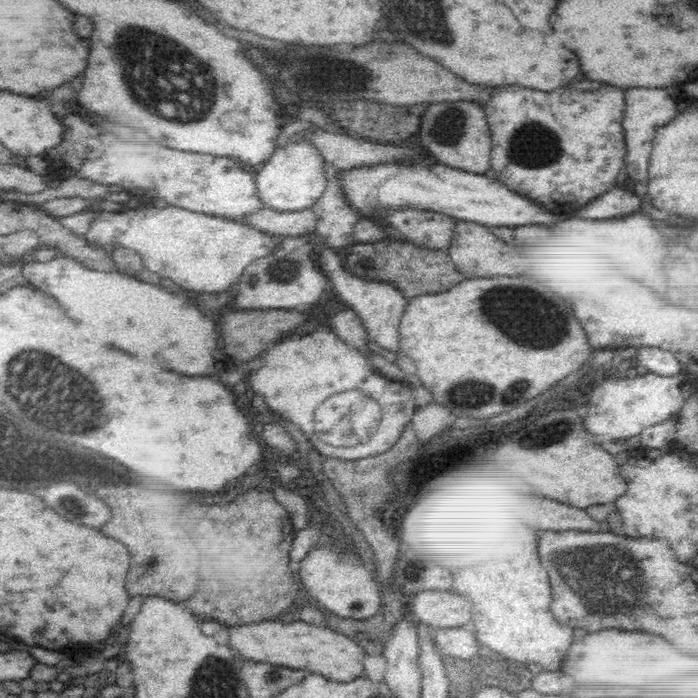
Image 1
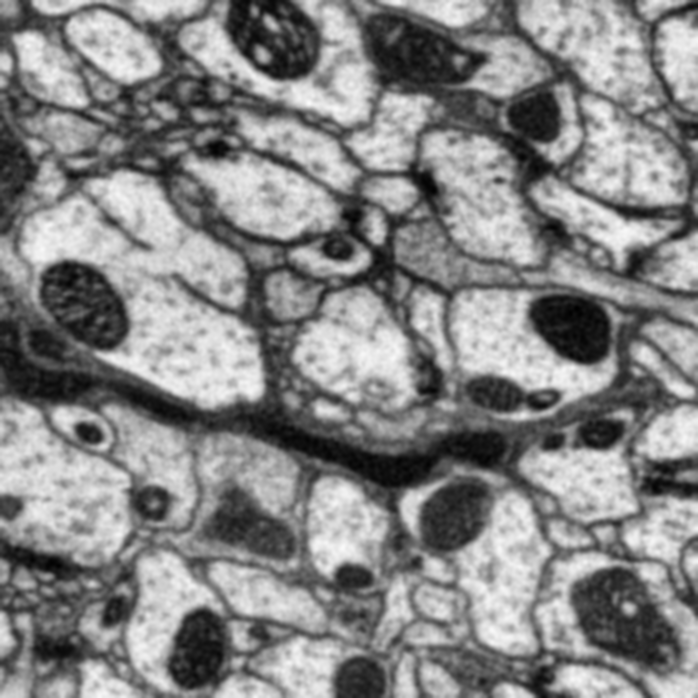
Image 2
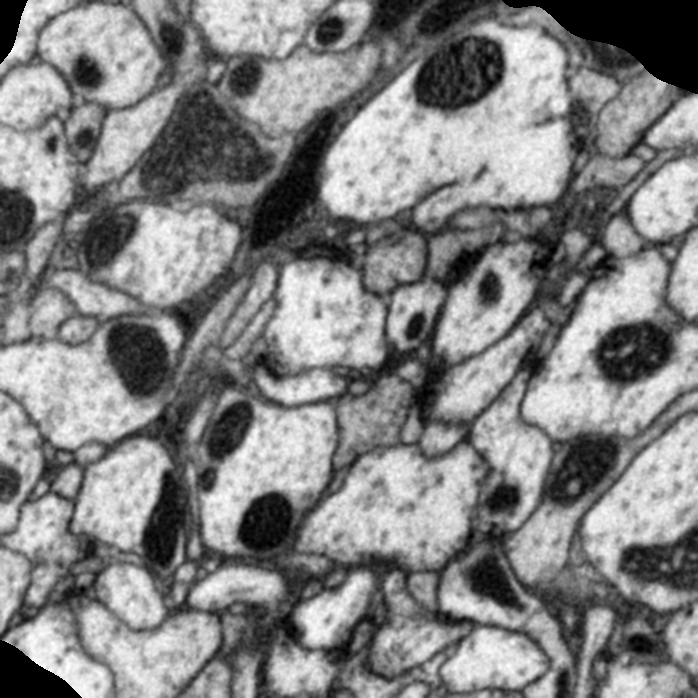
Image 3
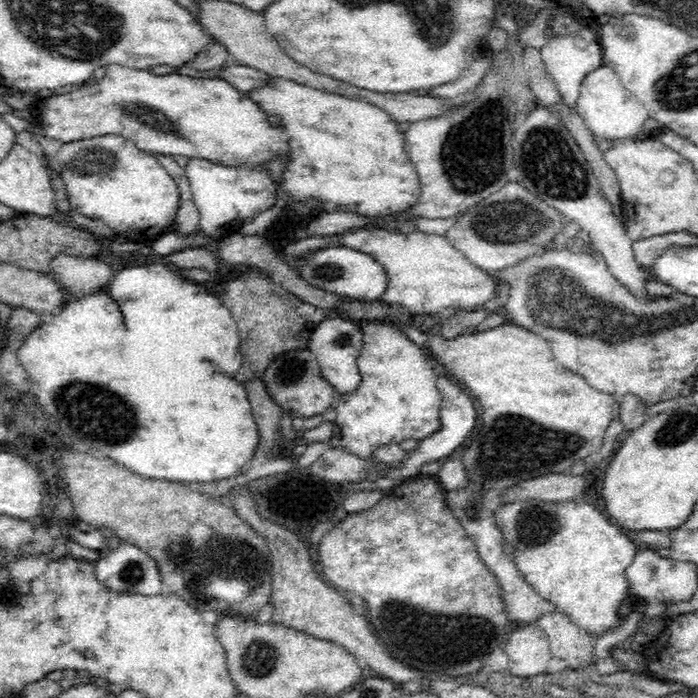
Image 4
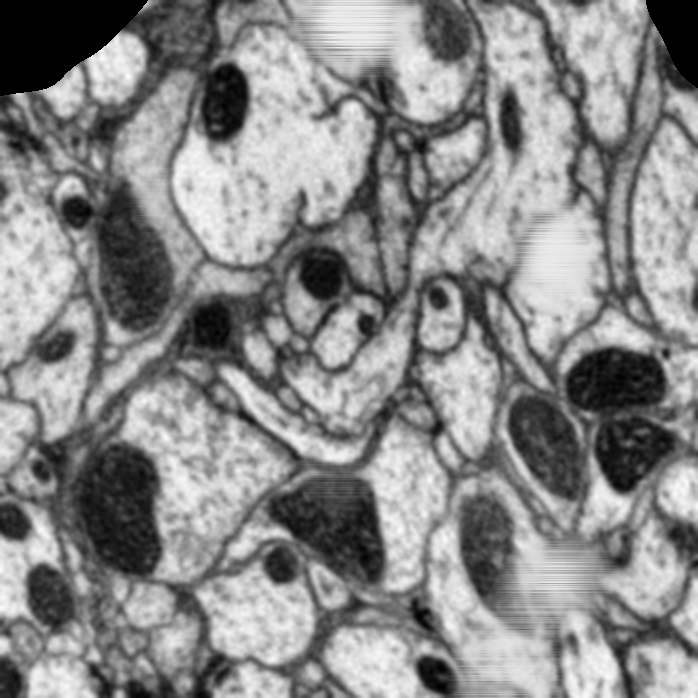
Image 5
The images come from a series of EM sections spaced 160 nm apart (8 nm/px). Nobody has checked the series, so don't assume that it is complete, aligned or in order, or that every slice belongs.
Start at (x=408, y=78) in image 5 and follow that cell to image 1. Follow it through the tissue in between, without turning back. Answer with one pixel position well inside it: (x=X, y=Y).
(x=28, y=128)

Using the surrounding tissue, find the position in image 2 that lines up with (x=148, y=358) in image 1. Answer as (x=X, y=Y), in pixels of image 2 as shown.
(x=194, y=297)

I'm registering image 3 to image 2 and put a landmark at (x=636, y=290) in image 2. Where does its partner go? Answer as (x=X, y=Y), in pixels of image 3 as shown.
(x=278, y=601)

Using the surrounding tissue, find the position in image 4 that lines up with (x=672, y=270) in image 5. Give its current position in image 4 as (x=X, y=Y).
(x=401, y=52)

